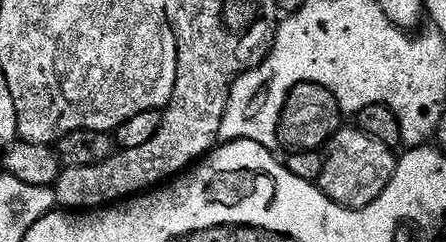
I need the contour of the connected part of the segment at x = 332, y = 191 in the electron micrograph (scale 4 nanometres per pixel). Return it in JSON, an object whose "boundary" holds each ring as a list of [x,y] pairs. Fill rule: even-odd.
{"boundary":[[[342,127],[332,136],[318,184],[334,203],[346,209],[361,209],[374,203],[374,199],[378,199],[385,187],[392,182],[398,157],[393,150],[387,149],[372,137],[367,137],[360,128],[351,128]]]}

